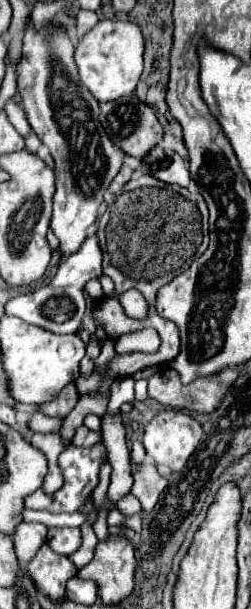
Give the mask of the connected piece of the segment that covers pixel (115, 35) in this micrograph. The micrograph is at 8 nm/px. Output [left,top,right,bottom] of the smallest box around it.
[76,20,144,102]

